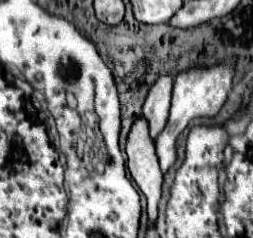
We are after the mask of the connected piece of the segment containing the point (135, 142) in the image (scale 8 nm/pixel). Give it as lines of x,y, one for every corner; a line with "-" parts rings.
144,116
136,118
126,138
128,170
148,200
150,222
158,216
158,202
162,192
162,170
156,156
156,142
150,136
148,120

